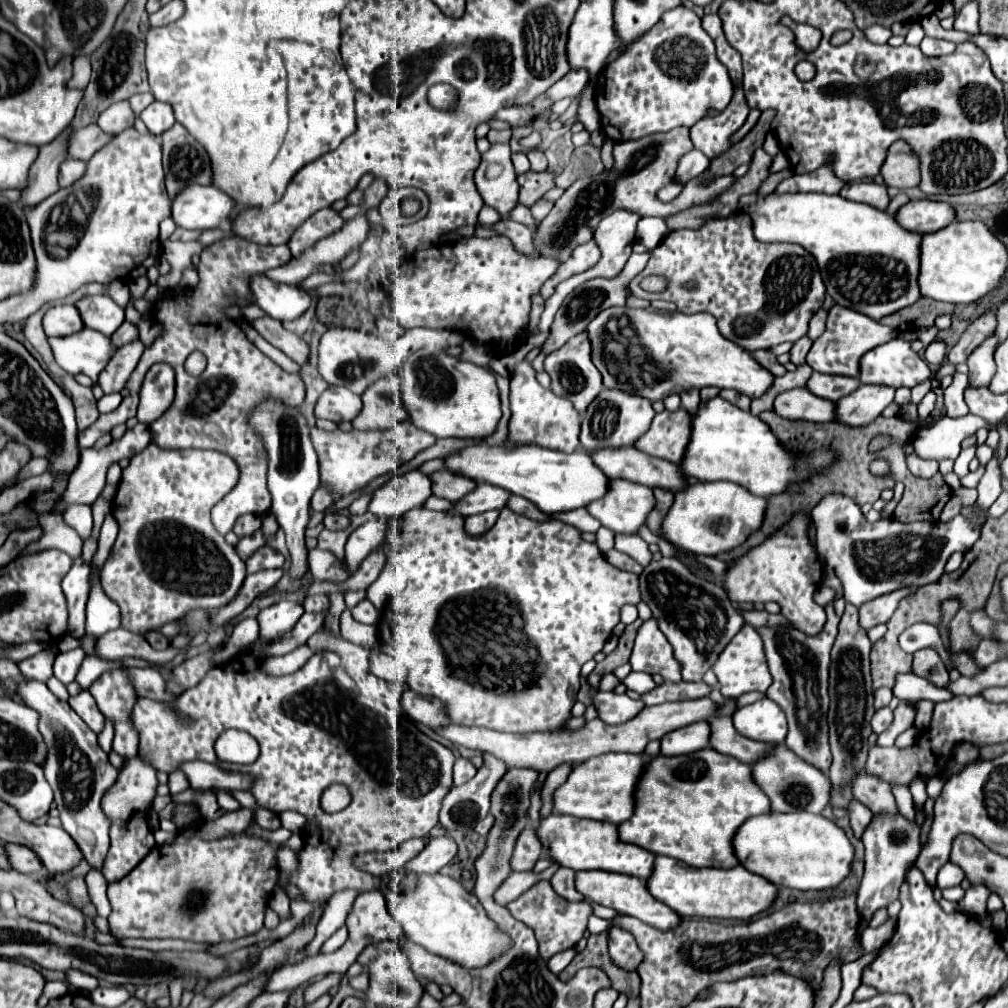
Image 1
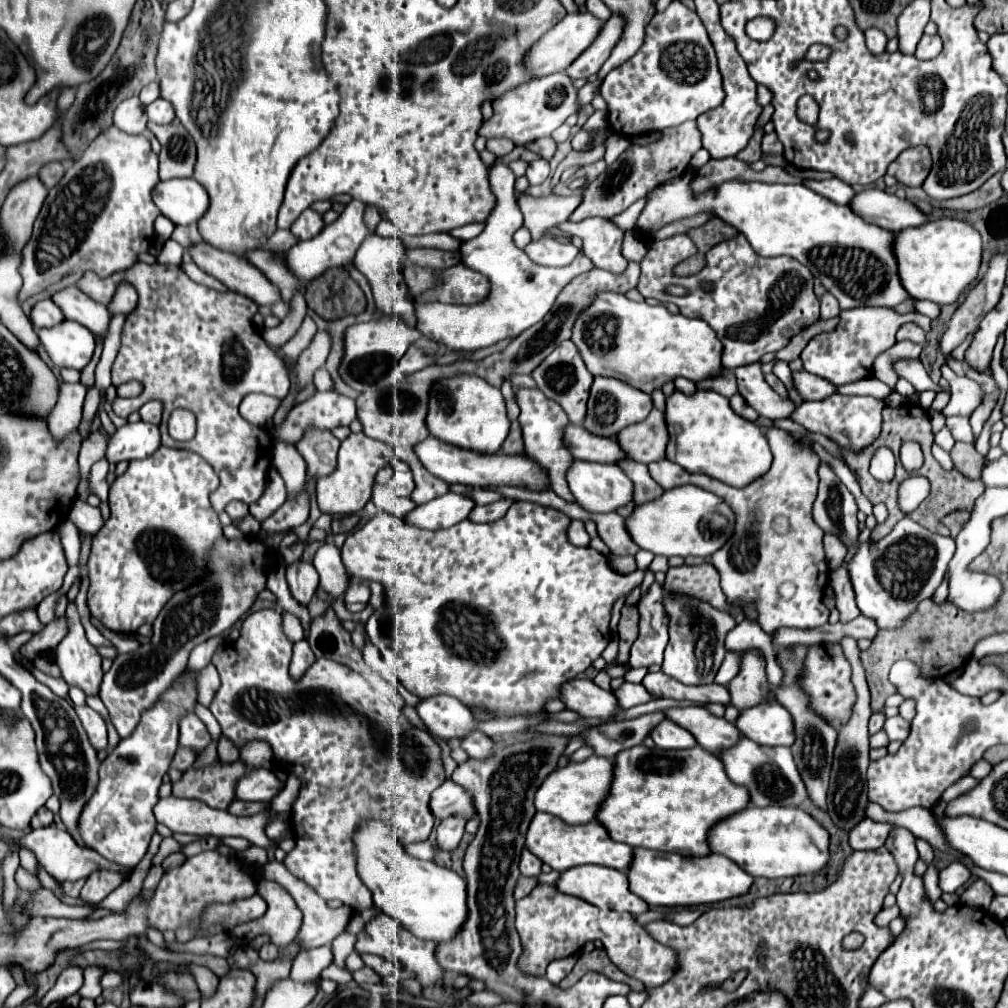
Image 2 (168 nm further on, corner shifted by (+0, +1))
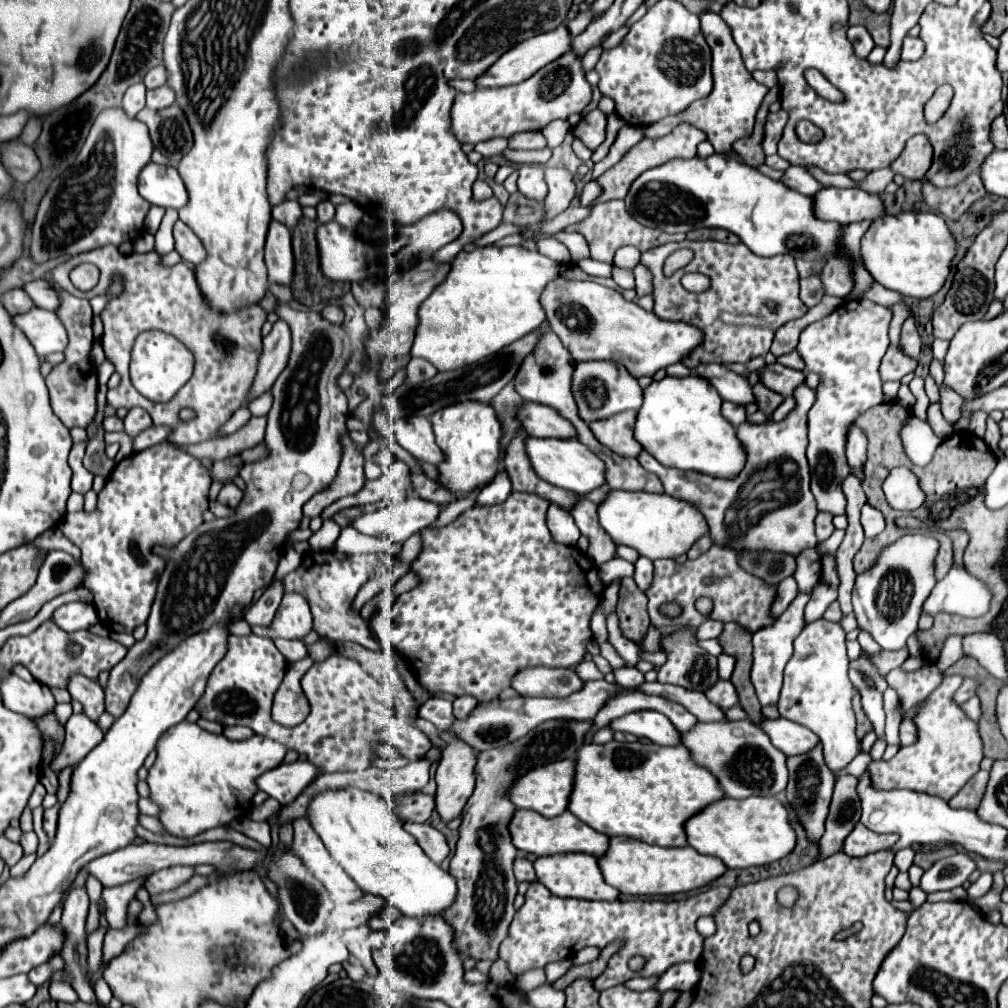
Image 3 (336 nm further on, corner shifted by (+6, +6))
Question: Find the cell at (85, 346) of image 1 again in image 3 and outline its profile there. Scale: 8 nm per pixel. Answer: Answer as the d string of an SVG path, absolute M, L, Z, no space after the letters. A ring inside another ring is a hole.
M30 308L24 314L16 314L12 322L30 340L40 358L66 348L66 328L62 328L62 322L50 310Z

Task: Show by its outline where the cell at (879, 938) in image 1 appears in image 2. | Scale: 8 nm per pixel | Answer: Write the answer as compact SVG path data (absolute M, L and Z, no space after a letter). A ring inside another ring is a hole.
M894 905L894 907L884 907L878 915L876 915L876 925L880 925L880 927L886 927L892 919L896 919L900 915L900 911L898 911L898 907Z

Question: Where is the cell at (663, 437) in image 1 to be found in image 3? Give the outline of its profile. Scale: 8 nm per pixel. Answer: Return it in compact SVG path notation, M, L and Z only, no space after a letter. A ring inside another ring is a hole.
M630 410L630 412L614 414L604 420L590 422L588 426L592 434L612 452L620 456L638 456L642 446L638 444L638 440L634 440L634 420L636 420L636 412Z

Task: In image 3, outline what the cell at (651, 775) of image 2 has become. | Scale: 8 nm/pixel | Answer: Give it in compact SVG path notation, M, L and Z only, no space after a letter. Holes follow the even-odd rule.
M608 742L608 744L586 744L574 764L574 784L570 792L568 810L588 824L590 828L606 834L606 836L628 836L646 844L656 846L686 846L684 822L706 808L710 802L720 800L722 790L718 782L706 768L698 768L690 760L690 752L678 746L658 746L658 744L642 744L642 742Z

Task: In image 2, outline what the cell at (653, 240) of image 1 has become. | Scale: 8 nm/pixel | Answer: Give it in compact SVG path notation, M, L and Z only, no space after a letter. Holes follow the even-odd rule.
M692 175L674 177L650 191L648 205L638 217L636 229L652 235L660 227L680 217L712 211L738 231L746 235L752 249L764 257L790 255L808 265L814 277L822 281L828 293L840 301L840 309L854 307L888 307L894 309L908 299L898 275L898 261L894 255L894 233L866 223L848 205L838 205L806 185L768 185L730 181L720 189L692 197Z

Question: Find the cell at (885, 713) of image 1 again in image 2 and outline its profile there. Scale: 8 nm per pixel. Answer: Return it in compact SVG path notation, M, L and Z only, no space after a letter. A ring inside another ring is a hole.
M900 715L888 717L884 721L884 731L886 731L886 735L888 735L890 741L896 741L896 739L904 741L908 737L908 733L910 733L910 723L904 721Z

